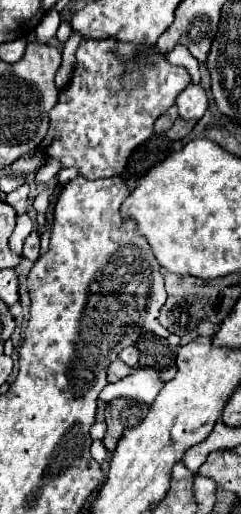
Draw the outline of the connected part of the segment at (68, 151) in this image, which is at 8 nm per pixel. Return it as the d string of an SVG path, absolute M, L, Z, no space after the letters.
M113 39L103 41L83 41L77 49L77 65L71 75L71 85L67 85L59 93L59 103L49 113L51 123L47 137L41 143L41 149L47 157L57 157L61 167L77 167L79 173L87 179L113 177L123 173L129 155L137 145L147 141L153 135L153 123L159 115L163 115L171 105L175 105L177 95L191 83L191 75L185 67L171 65L165 57L157 55L153 47L143 49L143 53L151 53L157 61L155 65L141 65L137 59L131 63L121 63L113 55Z

